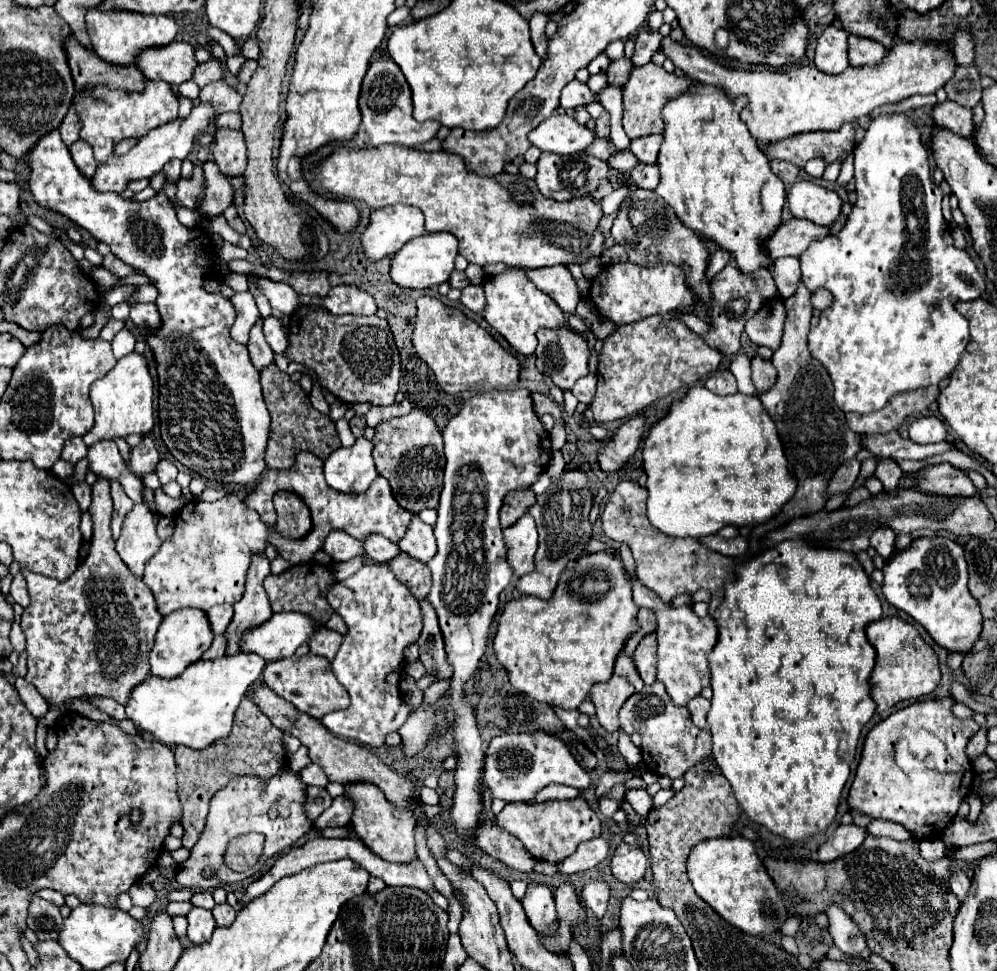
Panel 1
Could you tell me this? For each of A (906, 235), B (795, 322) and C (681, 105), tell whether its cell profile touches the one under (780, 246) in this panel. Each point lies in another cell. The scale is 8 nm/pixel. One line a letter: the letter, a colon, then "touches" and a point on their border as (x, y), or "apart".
A: touches (814, 242)
B: apart
C: touches (767, 242)

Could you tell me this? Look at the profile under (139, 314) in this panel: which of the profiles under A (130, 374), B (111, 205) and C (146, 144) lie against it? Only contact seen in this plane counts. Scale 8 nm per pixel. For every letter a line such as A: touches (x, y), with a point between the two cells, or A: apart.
A: apart
B: touches (159, 315)
C: apart

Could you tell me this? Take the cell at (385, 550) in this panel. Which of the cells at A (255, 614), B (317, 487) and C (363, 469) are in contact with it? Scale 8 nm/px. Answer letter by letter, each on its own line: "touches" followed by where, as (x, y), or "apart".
A: apart
B: touches (381, 535)
C: apart

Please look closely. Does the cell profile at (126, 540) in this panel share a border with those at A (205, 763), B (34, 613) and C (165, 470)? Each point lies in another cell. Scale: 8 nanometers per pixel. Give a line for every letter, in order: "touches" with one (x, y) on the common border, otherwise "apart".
A: apart
B: touches (125, 563)
C: apart

